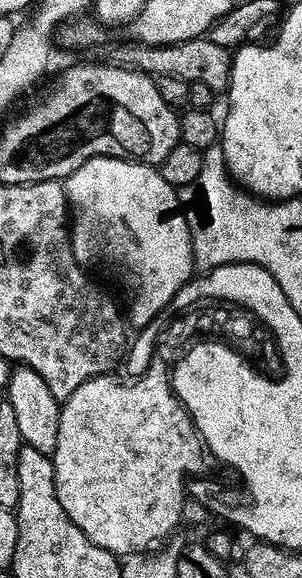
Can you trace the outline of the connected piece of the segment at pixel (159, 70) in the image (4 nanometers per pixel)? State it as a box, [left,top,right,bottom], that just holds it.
[104,37,234,95]

